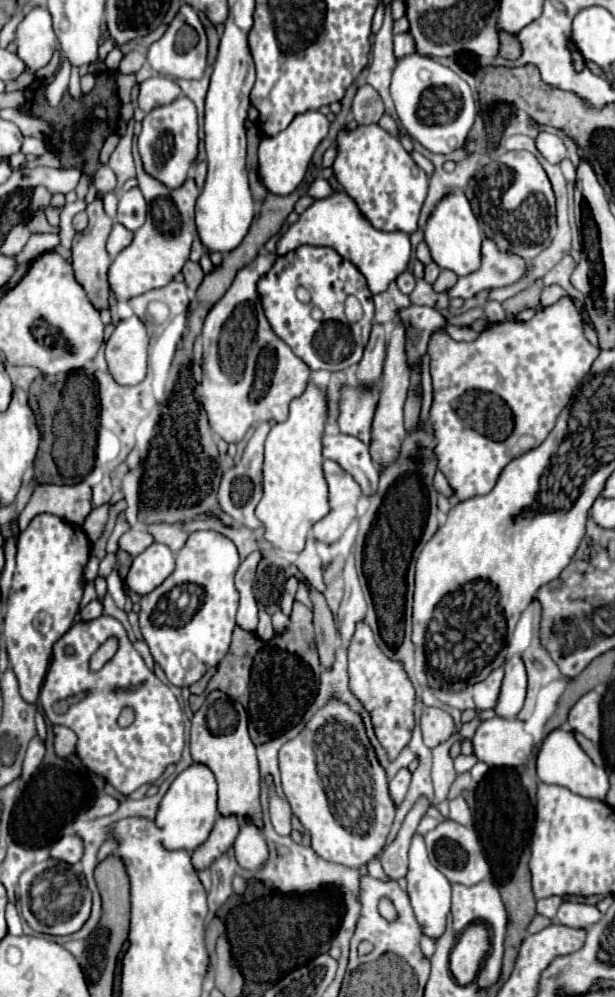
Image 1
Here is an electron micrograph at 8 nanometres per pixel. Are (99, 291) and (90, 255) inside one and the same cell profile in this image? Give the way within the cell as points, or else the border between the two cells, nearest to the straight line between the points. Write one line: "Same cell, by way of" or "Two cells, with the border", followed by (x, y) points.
Same cell, by way of (98, 290)

